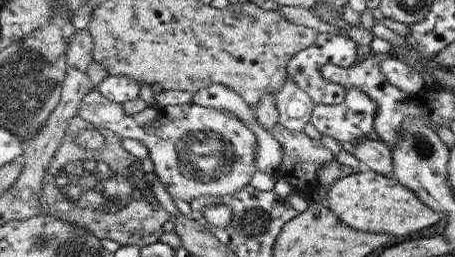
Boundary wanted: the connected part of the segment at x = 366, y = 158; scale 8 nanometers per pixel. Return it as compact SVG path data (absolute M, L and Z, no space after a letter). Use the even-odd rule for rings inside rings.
M363 138L355 144L353 154L361 162L362 168L390 176L393 159L390 147L381 140Z

